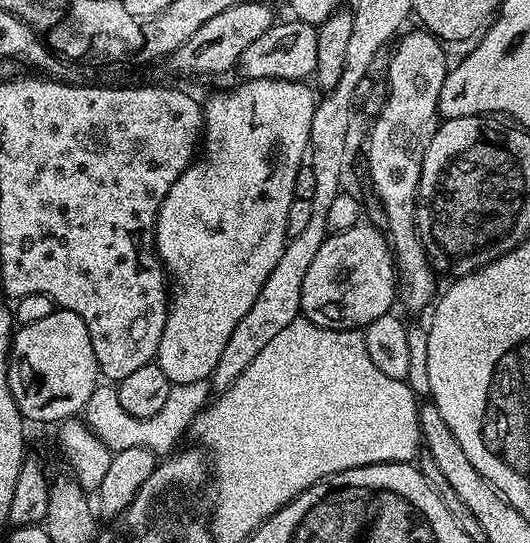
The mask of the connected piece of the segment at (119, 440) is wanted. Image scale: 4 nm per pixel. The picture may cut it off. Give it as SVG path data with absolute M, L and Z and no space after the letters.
M196 379L196 383L180 383L171 385L168 400L164 407L156 411L148 419L136 419L136 415L128 415L124 407L118 405L118 391L113 384L102 383L92 391L84 410L84 420L90 430L104 443L111 454L140 447L157 455L169 455L179 448L178 440L191 432L194 420L212 401L212 385L207 379Z

